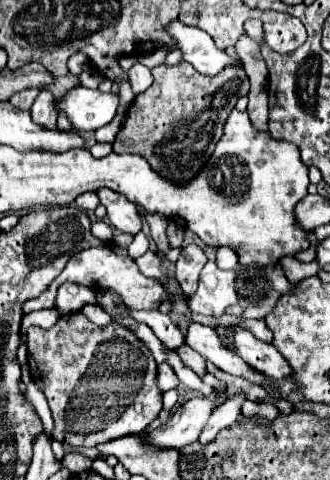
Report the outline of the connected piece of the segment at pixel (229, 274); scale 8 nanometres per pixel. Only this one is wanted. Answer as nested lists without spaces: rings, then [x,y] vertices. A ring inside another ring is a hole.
[[[208,261],[200,273],[200,287],[190,295],[190,309],[202,315],[220,317],[224,309],[238,303],[234,271],[222,271],[214,261]]]

